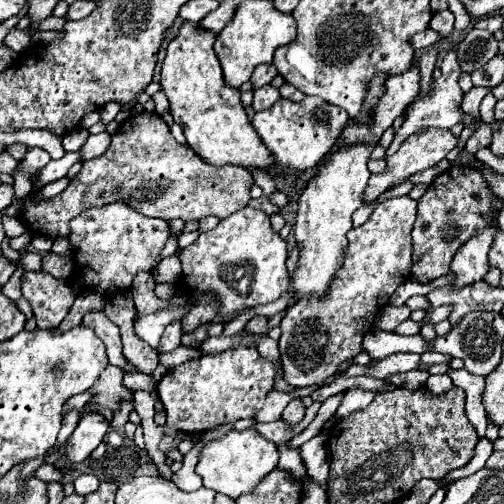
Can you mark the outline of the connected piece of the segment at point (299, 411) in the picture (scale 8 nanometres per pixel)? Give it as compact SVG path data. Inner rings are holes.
M296 397L296 399L292 399L292 401L288 403L288 407L284 409L282 419L284 419L286 423L300 423L300 421L304 419L304 411L306 411L306 407L302 405L302 399Z

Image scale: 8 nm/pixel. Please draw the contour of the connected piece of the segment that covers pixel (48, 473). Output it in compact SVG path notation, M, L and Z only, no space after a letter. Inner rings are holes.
M42 464L37 471L34 473L34 476L45 482L55 481L60 483L63 475L54 465Z

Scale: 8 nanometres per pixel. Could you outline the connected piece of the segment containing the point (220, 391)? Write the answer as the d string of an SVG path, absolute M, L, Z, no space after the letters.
M238 347L218 355L202 355L170 369L156 385L156 393L166 409L168 427L184 433L204 433L220 427L222 423L252 417L262 409L273 386L272 365L266 363L256 349Z

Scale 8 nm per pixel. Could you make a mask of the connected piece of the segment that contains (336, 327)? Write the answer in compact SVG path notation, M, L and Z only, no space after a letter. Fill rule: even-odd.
M392 197L384 203L380 203L370 219L348 231L350 245L346 249L346 259L342 263L342 269L336 273L336 281L332 283L330 291L324 297L304 297L304 301L296 301L292 307L286 309L282 317L282 337L278 341L280 353L282 353L282 367L284 367L284 379L294 387L308 387L318 385L330 375L336 373L338 365L354 355L360 353L362 337L368 329L374 327L372 321L376 321L376 313L382 305L388 303L388 297L408 279L408 269L412 269L412 225L416 221L416 209L418 203L404 197Z

